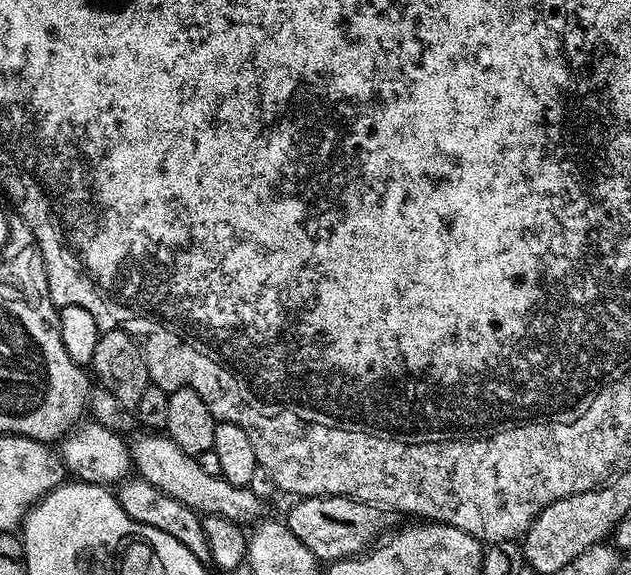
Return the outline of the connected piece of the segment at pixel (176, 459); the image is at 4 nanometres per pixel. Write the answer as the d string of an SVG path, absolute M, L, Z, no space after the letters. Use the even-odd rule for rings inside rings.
M166 435L144 436L148 437L135 438L136 445L134 441L131 451L135 472L146 483L158 487L158 491L166 491L170 499L178 499L178 503L190 507L201 515L225 517L245 527L261 520L262 498L254 495L251 489L231 485L222 476L215 477L207 471L202 471L199 460L182 451L182 447L178 447L178 443L174 443Z

